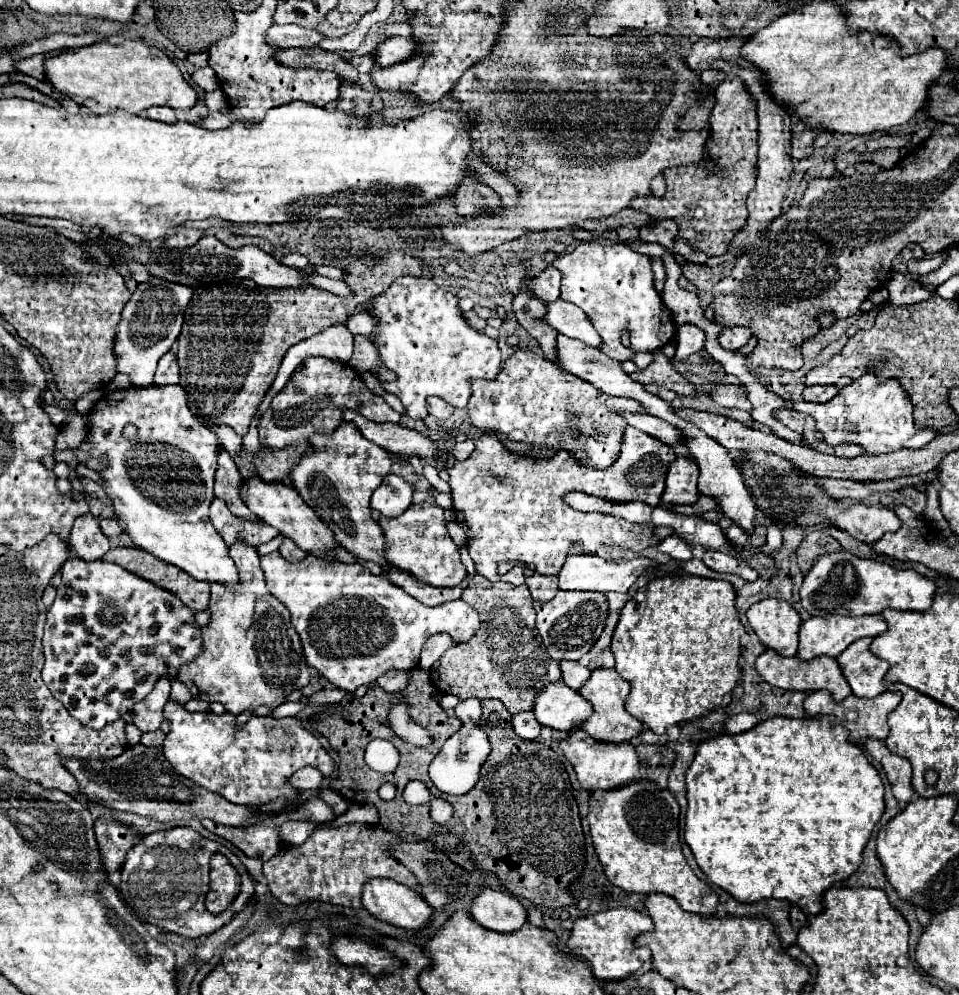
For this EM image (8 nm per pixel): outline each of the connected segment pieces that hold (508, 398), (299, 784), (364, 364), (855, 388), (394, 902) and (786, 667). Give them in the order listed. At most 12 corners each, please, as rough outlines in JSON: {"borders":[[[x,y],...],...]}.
{"borders":[[[527,349],[493,381],[475,379],[477,429],[567,449],[607,469],[619,457],[619,411]],[[303,767],[289,777],[299,791],[321,787],[321,773],[315,767]],[[354,335],[348,363],[357,371],[377,369],[381,381],[393,377],[383,371],[373,343]],[[867,375],[809,413],[829,447],[865,455],[921,449],[939,433],[913,423],[897,379]],[[371,879],[363,907],[389,925],[419,931],[433,909],[391,879]],[[771,649],[755,669],[773,687],[851,695],[833,657],[811,661]]]}

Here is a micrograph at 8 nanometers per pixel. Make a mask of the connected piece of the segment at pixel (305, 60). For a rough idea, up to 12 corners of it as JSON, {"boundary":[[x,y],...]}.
{"boundary":[[279,49],[275,59],[287,67],[337,71],[351,79],[351,65],[337,53]]}

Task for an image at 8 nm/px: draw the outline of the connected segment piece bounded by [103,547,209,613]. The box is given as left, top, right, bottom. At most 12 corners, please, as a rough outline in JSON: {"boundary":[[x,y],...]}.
{"boundary":[[117,547],[103,559],[171,591],[195,613],[209,609],[209,583],[147,551]]}

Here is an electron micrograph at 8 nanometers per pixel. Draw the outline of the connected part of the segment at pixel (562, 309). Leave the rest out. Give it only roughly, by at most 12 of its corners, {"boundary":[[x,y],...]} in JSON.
{"boundary":[[567,301],[547,303],[543,321],[591,347],[599,335],[587,315]]}

